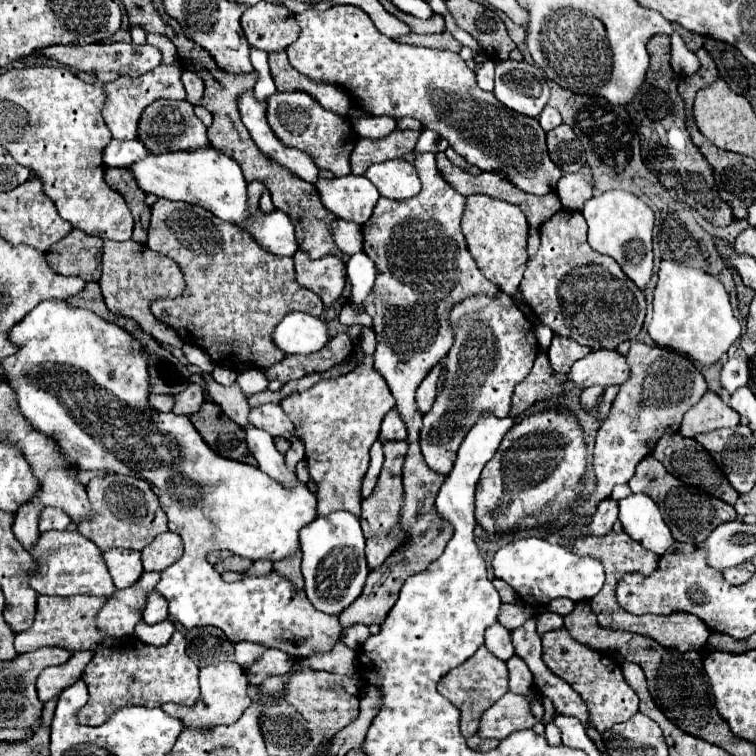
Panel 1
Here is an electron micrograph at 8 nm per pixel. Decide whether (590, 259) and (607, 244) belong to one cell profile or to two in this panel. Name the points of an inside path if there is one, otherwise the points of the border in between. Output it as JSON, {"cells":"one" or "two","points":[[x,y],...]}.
{"cells":"two","points":[[581,211],[589,228],[587,233],[588,244],[596,252],[601,252],[616,260],[620,268],[628,275],[628,278],[640,290],[644,291]]}

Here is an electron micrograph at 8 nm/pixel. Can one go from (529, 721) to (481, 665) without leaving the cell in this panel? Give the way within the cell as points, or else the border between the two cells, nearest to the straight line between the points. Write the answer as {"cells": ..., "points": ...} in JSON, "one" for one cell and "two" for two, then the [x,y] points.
{"cells":"two","points":[[477,735],[480,729],[480,722],[482,716],[485,715],[486,710],[488,708],[491,708],[508,691]]}

